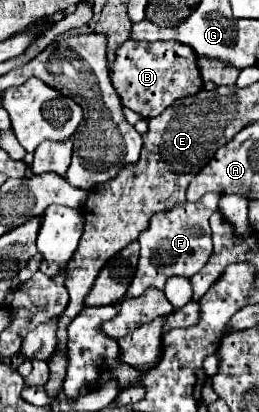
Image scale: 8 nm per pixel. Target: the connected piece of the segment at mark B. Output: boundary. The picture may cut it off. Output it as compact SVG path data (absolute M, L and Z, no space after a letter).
M124 41L116 51L112 65L112 83L118 89L122 105L138 113L142 119L160 115L170 103L186 95L194 95L202 89L202 77L196 67L196 55L192 47L178 41Z

